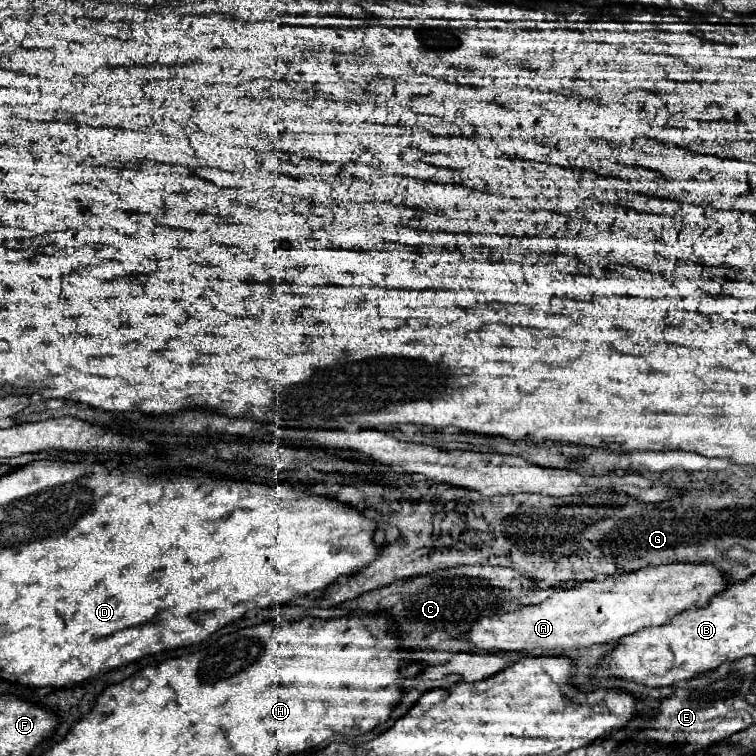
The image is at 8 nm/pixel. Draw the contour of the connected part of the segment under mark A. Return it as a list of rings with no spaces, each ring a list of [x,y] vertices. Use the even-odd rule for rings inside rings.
[[[670,563],[644,567],[620,577],[606,577],[604,581],[592,579],[574,587],[554,587],[556,591],[538,605],[478,619],[460,639],[470,643],[472,653],[528,653],[532,649],[566,651],[612,643],[640,629],[668,623],[674,615],[690,607],[704,607],[726,585],[724,573],[714,565]]]

